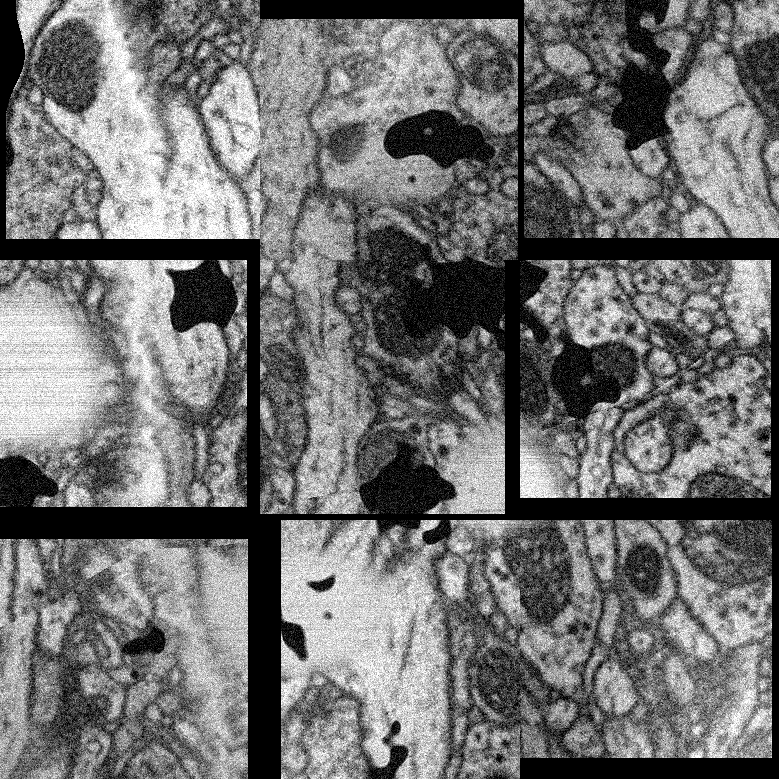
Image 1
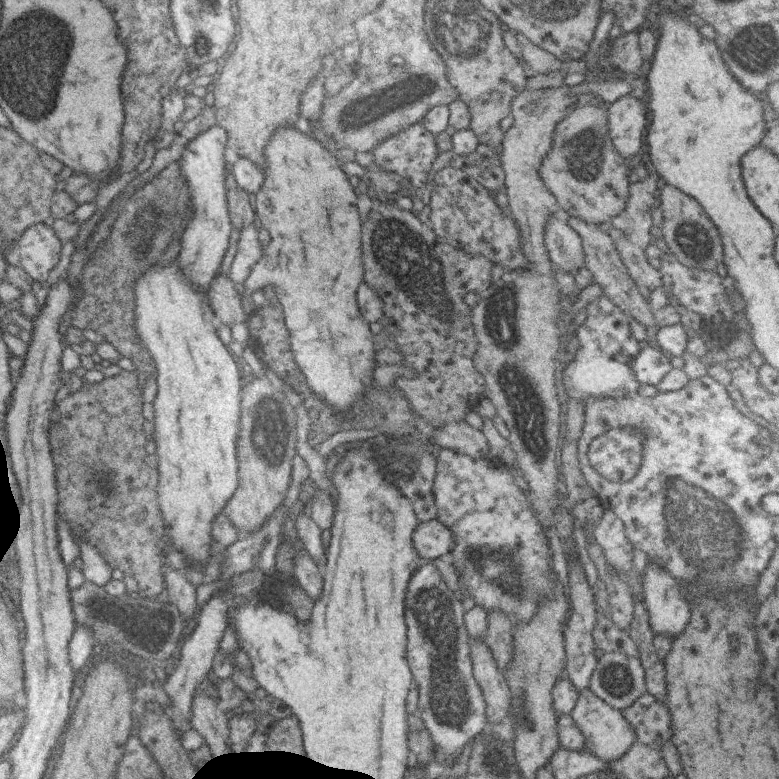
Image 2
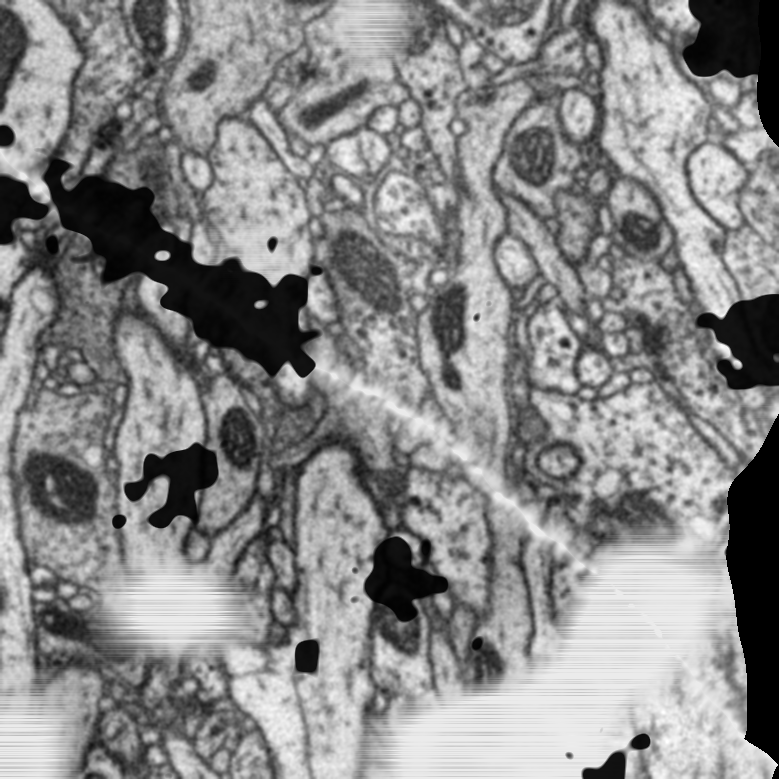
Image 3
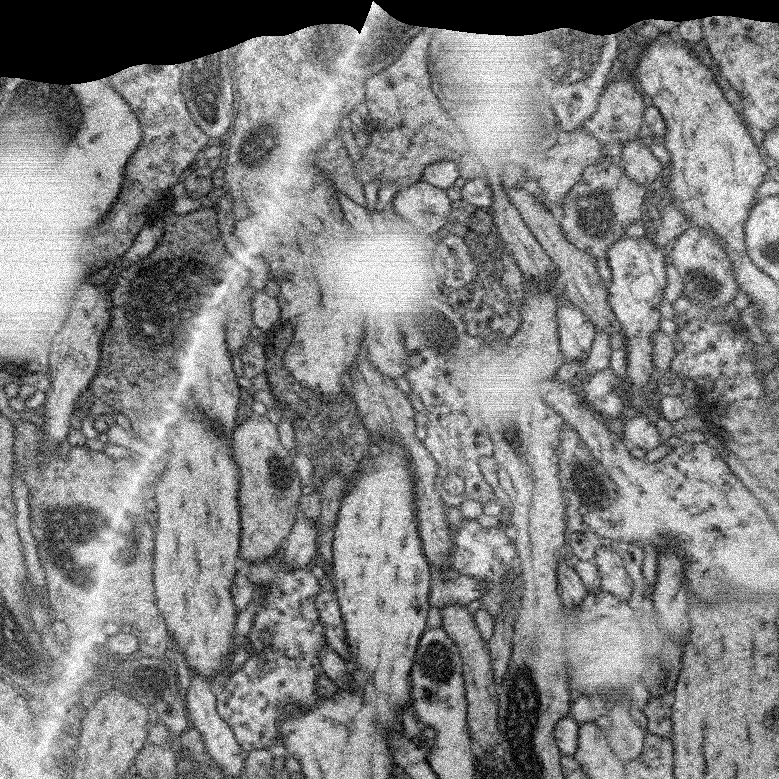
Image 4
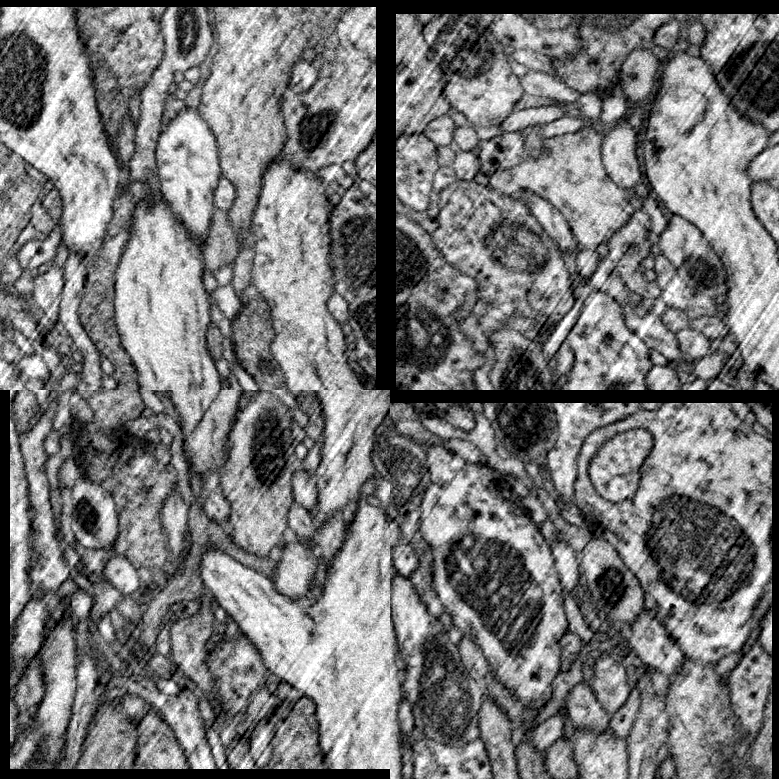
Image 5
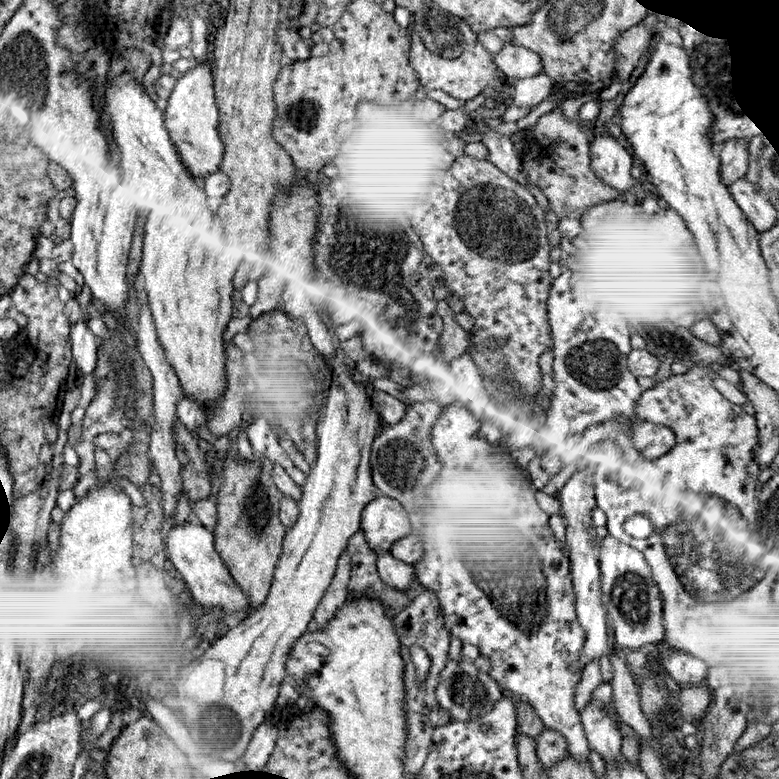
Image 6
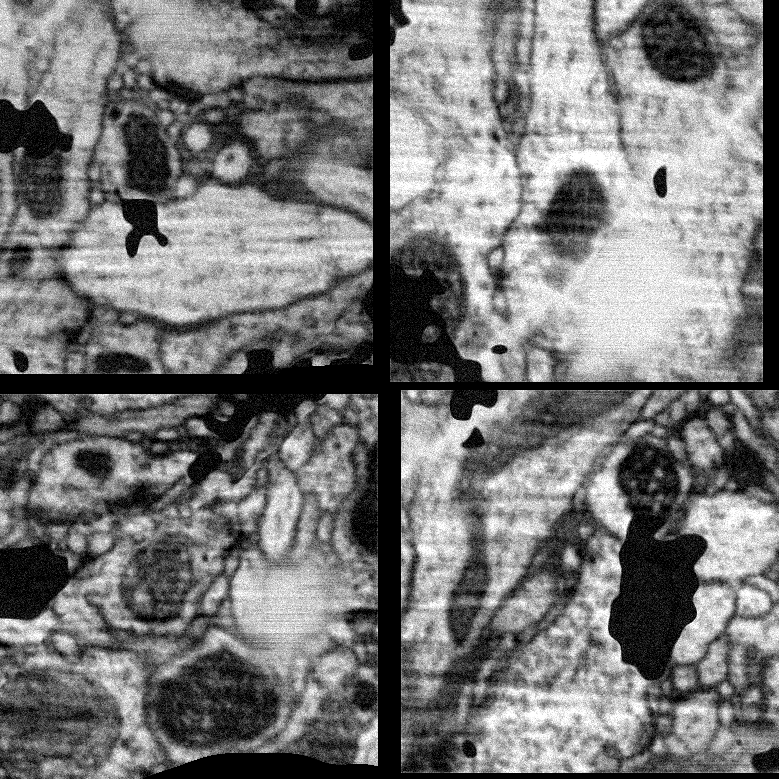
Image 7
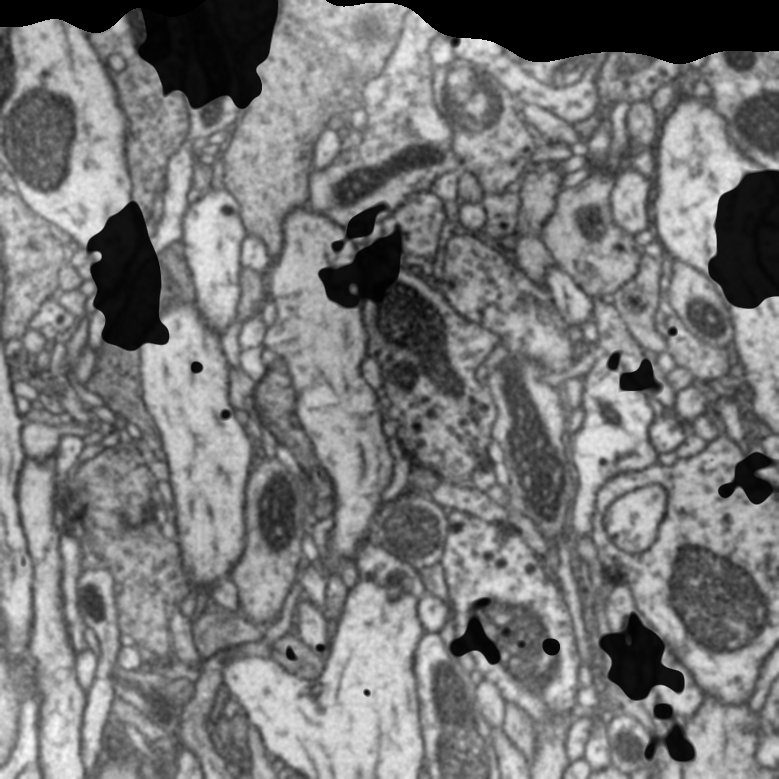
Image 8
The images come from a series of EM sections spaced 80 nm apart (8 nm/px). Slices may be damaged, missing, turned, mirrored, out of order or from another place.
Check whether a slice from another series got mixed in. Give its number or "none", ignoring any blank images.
7

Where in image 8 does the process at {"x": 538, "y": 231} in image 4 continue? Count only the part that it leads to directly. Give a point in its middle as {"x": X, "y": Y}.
{"x": 614, "y": 339}

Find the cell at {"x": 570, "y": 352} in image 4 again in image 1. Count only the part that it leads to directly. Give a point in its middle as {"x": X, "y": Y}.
{"x": 545, "y": 163}

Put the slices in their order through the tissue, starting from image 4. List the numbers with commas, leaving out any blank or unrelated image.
4, 3, 2, 8, 5, 1, 6

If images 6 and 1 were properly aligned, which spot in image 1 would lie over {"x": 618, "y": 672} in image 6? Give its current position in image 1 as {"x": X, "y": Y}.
{"x": 628, "y": 652}

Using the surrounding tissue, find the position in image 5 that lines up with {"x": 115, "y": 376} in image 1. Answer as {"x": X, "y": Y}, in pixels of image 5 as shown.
{"x": 93, "y": 381}

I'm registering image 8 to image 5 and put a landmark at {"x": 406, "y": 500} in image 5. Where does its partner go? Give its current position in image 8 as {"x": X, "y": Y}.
{"x": 425, "y": 555}

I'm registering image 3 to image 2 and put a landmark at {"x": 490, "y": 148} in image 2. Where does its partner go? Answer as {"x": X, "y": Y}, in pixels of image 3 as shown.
{"x": 437, "y": 149}

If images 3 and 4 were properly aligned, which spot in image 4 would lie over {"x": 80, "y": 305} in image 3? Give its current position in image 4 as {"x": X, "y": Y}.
{"x": 114, "y": 366}

